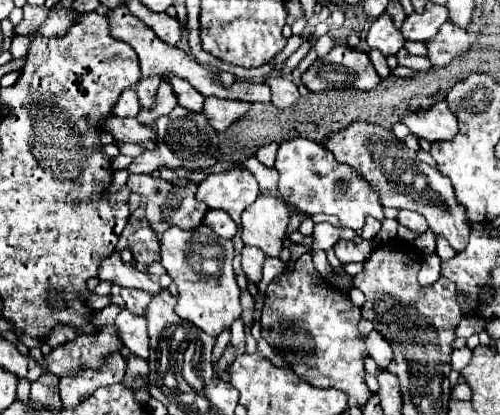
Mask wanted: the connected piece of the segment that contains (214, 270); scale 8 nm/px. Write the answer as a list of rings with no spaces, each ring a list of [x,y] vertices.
[[[199,225],[193,231],[171,227],[161,235],[161,265],[179,289],[175,313],[211,337],[217,337],[241,317],[241,289],[237,287],[231,261],[233,243],[221,239],[205,225]]]

